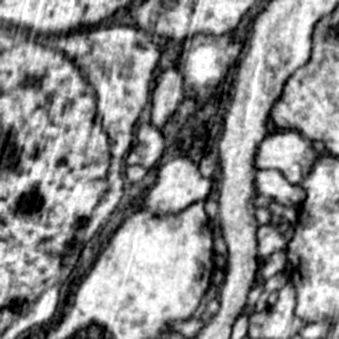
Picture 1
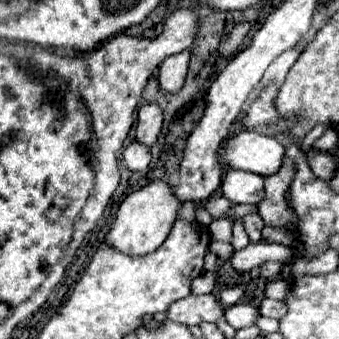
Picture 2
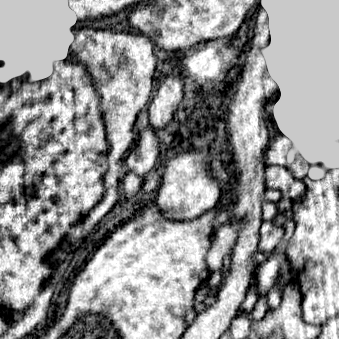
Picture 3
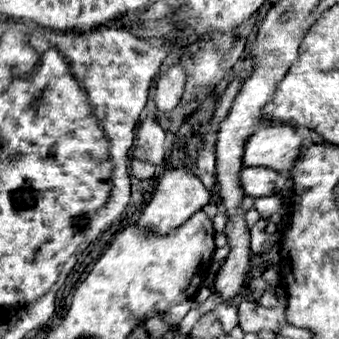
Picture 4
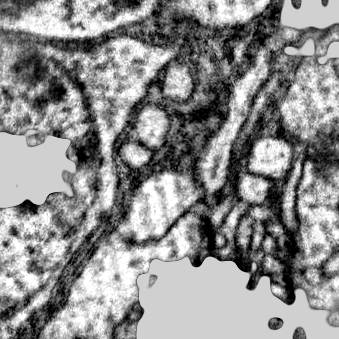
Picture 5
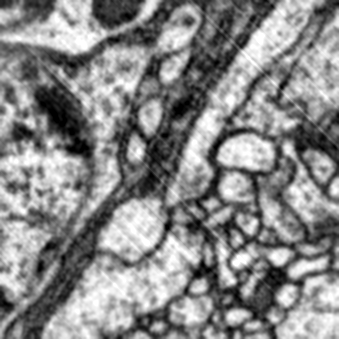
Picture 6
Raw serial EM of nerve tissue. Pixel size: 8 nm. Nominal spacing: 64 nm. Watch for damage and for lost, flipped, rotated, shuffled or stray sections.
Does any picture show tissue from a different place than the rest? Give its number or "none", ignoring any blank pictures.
none

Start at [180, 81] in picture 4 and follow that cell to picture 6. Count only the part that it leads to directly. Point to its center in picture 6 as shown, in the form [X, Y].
[170, 72]

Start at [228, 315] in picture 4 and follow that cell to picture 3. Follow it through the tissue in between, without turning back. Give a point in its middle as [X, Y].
[241, 327]

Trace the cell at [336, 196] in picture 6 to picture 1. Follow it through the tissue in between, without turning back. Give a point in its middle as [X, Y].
[338, 101]

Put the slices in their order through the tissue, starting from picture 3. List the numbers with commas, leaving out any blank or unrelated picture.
3, 1, 4, 5, 2, 6

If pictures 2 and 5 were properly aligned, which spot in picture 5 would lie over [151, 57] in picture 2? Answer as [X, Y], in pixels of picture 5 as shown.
[153, 59]

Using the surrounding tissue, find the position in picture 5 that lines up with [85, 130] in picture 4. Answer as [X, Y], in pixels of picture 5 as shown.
[82, 122]

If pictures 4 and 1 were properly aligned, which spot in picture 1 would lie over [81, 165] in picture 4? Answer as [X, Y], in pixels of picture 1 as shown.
[82, 166]

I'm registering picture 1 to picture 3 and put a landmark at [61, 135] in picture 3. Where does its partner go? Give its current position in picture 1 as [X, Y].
[64, 139]

